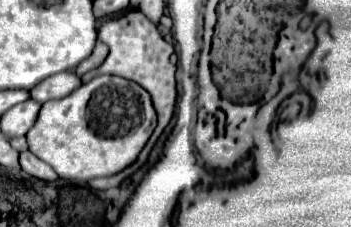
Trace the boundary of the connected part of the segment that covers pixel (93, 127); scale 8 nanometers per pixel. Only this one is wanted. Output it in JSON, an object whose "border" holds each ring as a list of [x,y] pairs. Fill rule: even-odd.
{"border":[[[95,76],[69,96],[43,104],[35,126],[27,132],[27,144],[33,154],[29,150],[21,152],[19,162],[27,174],[39,180],[53,182],[63,178],[75,186],[87,186],[93,178],[115,176],[131,166],[155,126],[157,114],[143,86],[121,76]]]}

